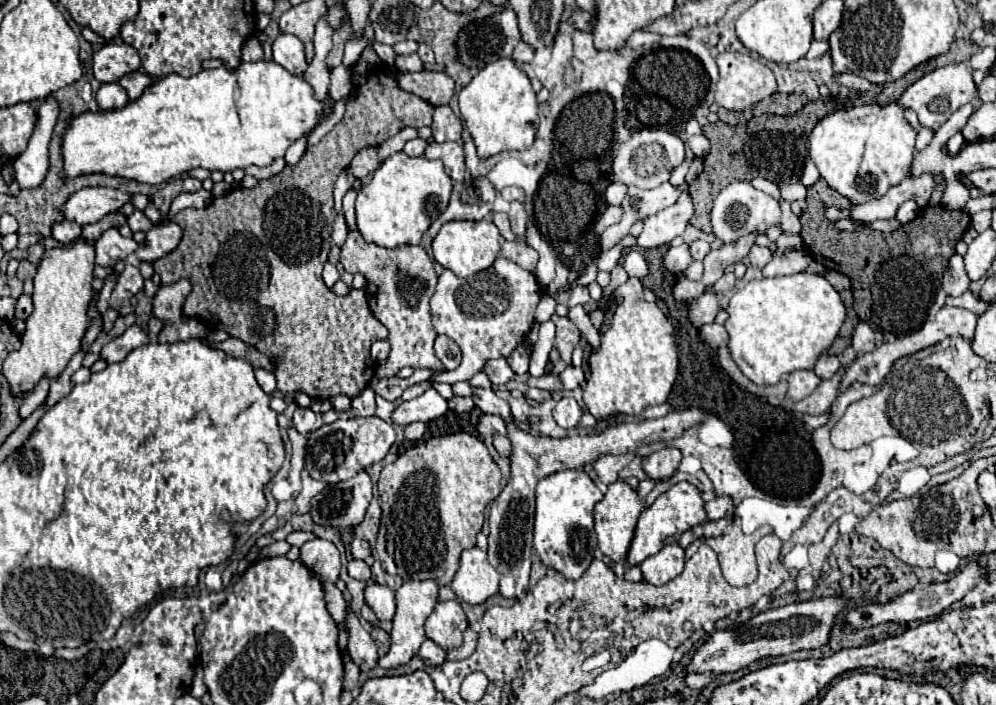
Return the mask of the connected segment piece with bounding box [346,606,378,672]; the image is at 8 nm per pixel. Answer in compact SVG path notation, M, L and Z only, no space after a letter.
M348 606L346 628L348 628L348 654L352 656L354 664L364 672L372 670L378 662L376 644L370 638L370 634L362 628L362 624L360 624L356 612L352 610L352 606Z

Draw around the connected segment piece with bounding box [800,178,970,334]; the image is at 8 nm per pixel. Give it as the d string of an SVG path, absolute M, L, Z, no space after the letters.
M822 178L808 188L806 200L808 206L800 214L800 236L804 240L804 248L816 262L824 264L824 268L842 272L852 280L854 310L860 320L868 322L872 330L892 334L916 332L928 316L934 278L942 276L946 270L946 262L954 254L956 242L962 238L966 226L970 226L970 216L962 210L950 212L942 206L926 206L912 222L904 226L904 244L892 244L896 238L890 240L886 234L860 222L856 224L854 232L834 228L834 222L824 216L826 208L836 206L846 210L854 204L846 196L832 190Z

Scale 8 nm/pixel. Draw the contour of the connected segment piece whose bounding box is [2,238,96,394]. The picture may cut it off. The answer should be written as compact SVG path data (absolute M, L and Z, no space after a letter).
M76 238L66 248L52 248L44 252L38 274L34 276L34 312L26 320L22 346L8 354L2 368L12 386L12 394L30 392L44 374L50 378L58 376L70 358L80 350L82 336L88 328L86 310L92 300L94 266L94 244L84 238Z

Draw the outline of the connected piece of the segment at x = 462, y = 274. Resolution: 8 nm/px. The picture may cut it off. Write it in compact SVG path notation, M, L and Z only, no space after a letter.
M492 220L480 222L446 222L432 242L434 258L442 268L452 270L458 278L466 278L492 266L500 252L500 232Z

